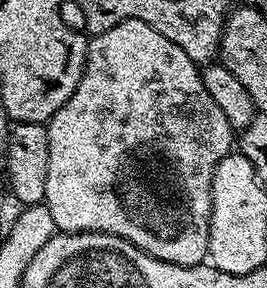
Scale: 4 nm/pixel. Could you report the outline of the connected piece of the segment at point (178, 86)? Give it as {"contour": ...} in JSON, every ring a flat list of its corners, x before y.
{"contour":[[123,20,110,26,110,30,102,30,102,34,89,39,86,66,82,70,82,78,74,94,66,98,62,110,58,110,49,118,46,127,50,138,50,158,46,169,46,194,43,204,50,210,57,230,114,234,118,238,126,238,131,244,162,262,187,268,208,260,212,179,218,162,222,162,222,158,226,158,228,153,233,151,234,129,230,122,226,122,226,114,222,114,222,109,214,103,214,98,210,98,201,69,190,58,190,54,182,50,182,46,174,46,174,42,158,34,154,26,146,26,146,22,137,20]]}

